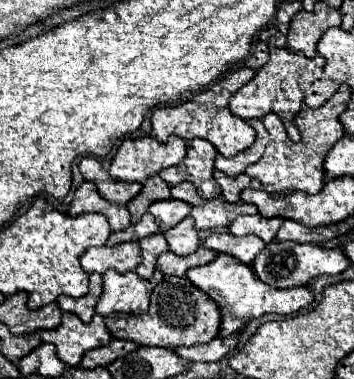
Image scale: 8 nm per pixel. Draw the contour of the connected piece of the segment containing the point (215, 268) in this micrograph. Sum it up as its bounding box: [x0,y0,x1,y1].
[186,254,314,336]

